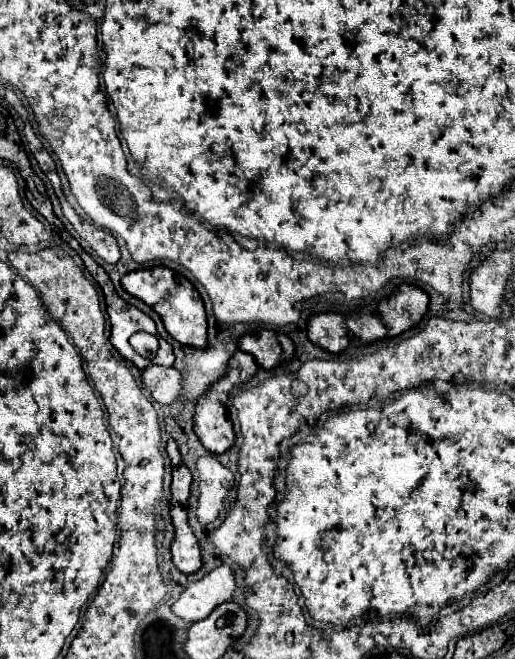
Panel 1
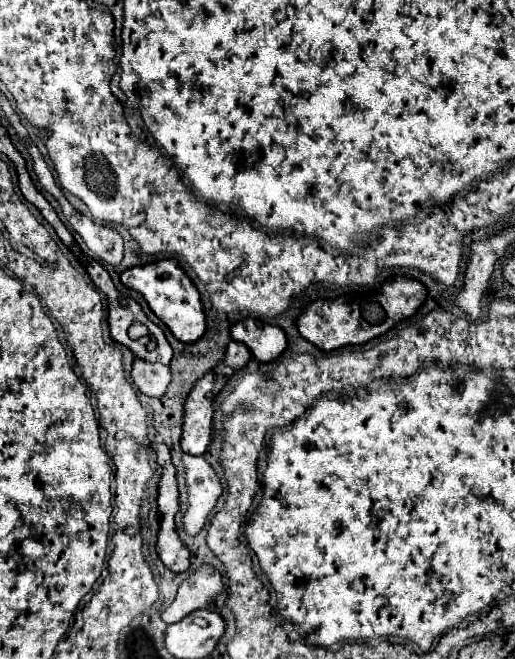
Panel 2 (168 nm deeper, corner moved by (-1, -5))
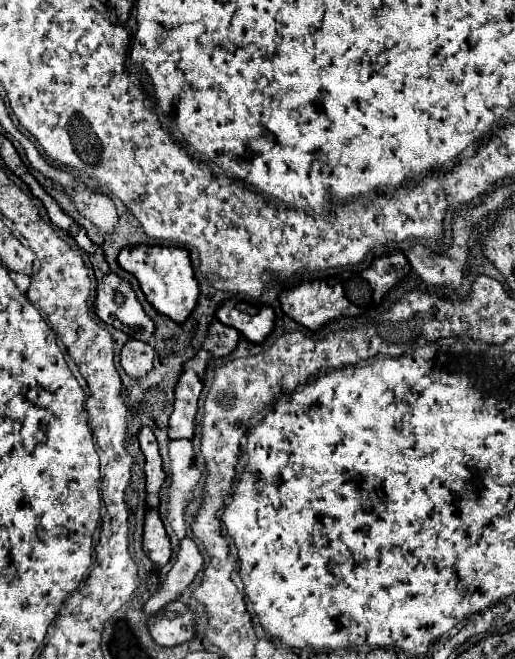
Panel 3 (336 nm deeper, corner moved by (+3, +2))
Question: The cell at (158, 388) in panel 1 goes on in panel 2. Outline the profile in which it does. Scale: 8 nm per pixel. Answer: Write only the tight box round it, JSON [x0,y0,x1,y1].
[131,360,171,398]

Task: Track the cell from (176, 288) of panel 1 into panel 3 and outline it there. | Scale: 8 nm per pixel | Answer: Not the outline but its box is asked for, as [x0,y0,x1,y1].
[119,245,199,321]

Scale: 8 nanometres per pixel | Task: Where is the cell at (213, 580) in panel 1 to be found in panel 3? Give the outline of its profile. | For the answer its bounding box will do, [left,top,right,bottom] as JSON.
[143,539,203,615]

